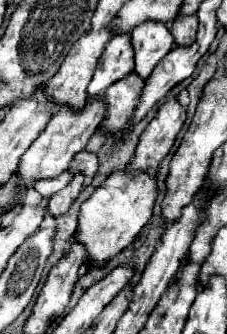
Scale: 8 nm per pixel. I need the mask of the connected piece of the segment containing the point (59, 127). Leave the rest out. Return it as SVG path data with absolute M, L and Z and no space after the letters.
M96 96L94 100L88 98L86 106L82 108L82 112L70 112L70 108L58 108L58 112L52 114L50 122L46 124L46 128L42 130L42 134L32 142L32 146L26 150L26 154L20 160L18 172L24 178L22 180L22 188L30 188L34 186L36 180L42 178L52 178L62 174L64 170L68 170L70 160L86 148L88 140L96 134L96 130L102 124L102 116L106 116L106 104L102 104L102 98Z

